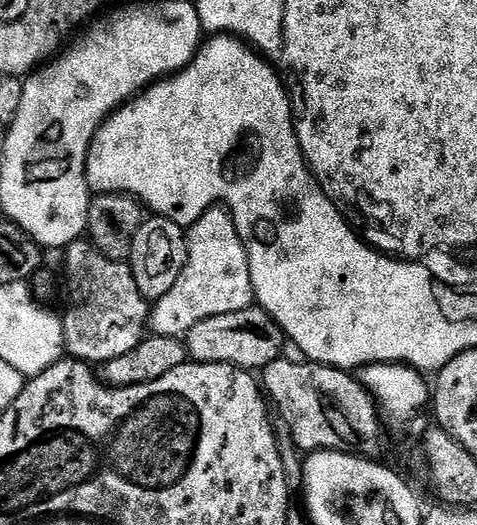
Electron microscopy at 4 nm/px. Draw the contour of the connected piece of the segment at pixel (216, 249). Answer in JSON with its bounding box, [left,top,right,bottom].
[148,207,255,338]

